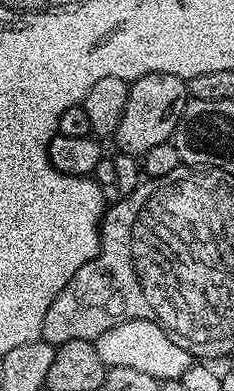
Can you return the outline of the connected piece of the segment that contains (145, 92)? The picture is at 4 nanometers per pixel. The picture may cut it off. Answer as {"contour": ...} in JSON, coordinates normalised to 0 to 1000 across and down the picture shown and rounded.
{"contour":[[[632,187],[556,212],[547,269],[530,269],[530,299],[479,350],[504,363],[500,384],[543,396],[603,402],[632,381],[701,371],[744,353],[744,332],[803,261],[795,205],[735,187]]]}

